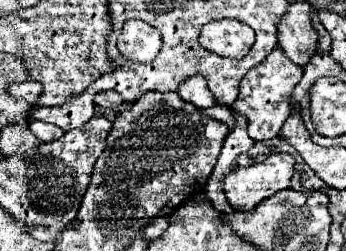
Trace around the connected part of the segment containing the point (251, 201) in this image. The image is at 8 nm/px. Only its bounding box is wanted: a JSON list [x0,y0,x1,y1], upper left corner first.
[224,153,294,213]

